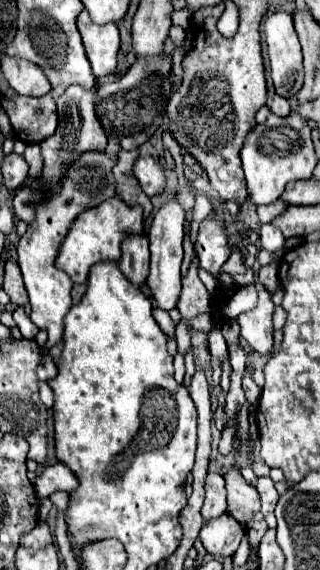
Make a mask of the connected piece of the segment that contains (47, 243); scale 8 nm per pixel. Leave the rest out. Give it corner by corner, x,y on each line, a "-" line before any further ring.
87,152
83,154
65,174
65,180
61,184
61,192
59,194
51,194
45,202
45,206
37,208
37,218
35,222
29,224
27,232
21,236
19,246
17,246
17,254
19,254
19,266
23,272
23,280
25,280
25,288
29,292
29,300
31,300
31,322
37,324
37,328
47,330
49,340
47,346
53,348
57,342
61,342
63,338
63,316
69,312
71,308
71,278
55,268
55,256
57,250
71,226
71,222
75,220
75,216
87,208
93,208
101,202
105,202
107,198
113,196
113,174
111,174
113,162
105,156
105,152

